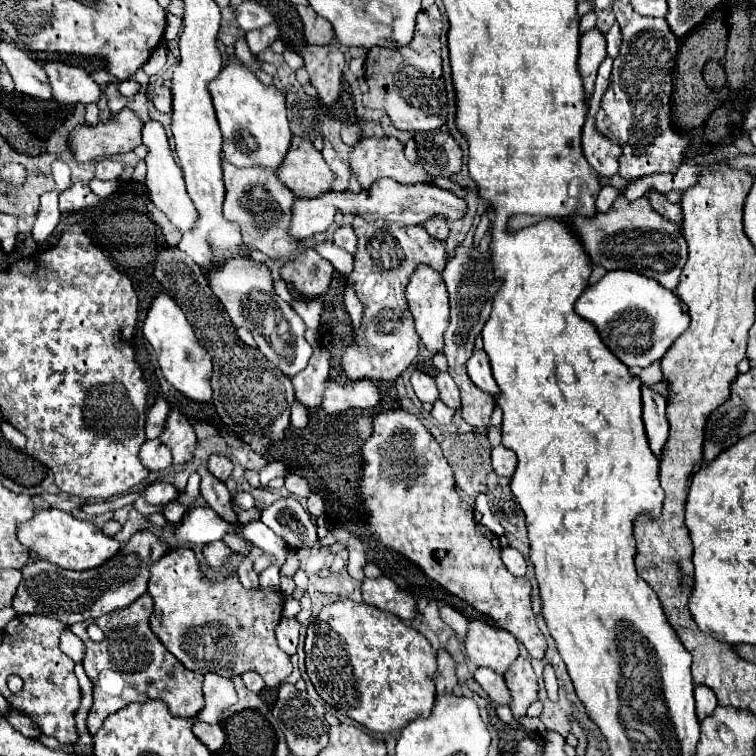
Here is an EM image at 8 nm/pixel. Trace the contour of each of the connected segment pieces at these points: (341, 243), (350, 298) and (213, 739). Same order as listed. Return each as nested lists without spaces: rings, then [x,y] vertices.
[[[342,225],[342,227],[338,227],[338,229],[332,233],[332,241],[334,241],[338,247],[342,247],[342,249],[346,249],[346,251],[350,251],[350,253],[356,253],[356,233],[354,233],[352,225]]]
[[[350,287],[344,293],[344,303],[346,303],[346,309],[348,309],[350,317],[352,317],[354,329],[358,329],[360,327],[360,319],[362,319],[362,311],[364,311],[364,305],[360,303],[360,299],[356,297],[356,293]]]
[[[196,721],[196,723],[192,725],[192,733],[194,733],[212,753],[218,751],[218,749],[224,745],[224,741],[226,741],[226,735],[224,735],[224,731],[222,731],[220,725],[210,725],[210,723]]]

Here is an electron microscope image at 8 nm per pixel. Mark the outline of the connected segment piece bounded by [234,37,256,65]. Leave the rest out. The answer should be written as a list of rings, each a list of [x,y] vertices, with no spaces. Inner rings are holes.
[[[244,37],[236,39],[236,43],[234,43],[234,49],[236,49],[236,57],[238,57],[238,59],[240,59],[244,65],[254,65],[256,57],[252,57],[252,55],[248,53],[248,45],[246,45]]]

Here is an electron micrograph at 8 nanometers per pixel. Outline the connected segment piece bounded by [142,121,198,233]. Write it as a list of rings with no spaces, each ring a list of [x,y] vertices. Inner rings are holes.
[[[148,121],[142,129],[142,143],[150,149],[148,157],[146,157],[146,165],[148,165],[148,175],[146,175],[146,185],[148,185],[148,193],[150,193],[150,201],[168,215],[168,219],[172,221],[172,225],[176,225],[182,233],[192,229],[198,213],[194,203],[190,201],[188,193],[186,193],[186,185],[184,185],[184,177],[180,173],[180,167],[176,165],[172,151],[168,147],[168,137],[162,129],[162,125],[158,121]]]

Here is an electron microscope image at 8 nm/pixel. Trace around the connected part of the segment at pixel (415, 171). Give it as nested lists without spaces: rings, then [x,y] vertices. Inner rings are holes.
[[[362,137],[352,145],[350,155],[348,155],[350,169],[354,171],[358,183],[362,189],[370,189],[370,185],[376,179],[390,177],[402,185],[412,185],[412,183],[432,183],[434,177],[428,175],[420,165],[414,165],[406,159],[404,155],[404,145],[396,137]]]

